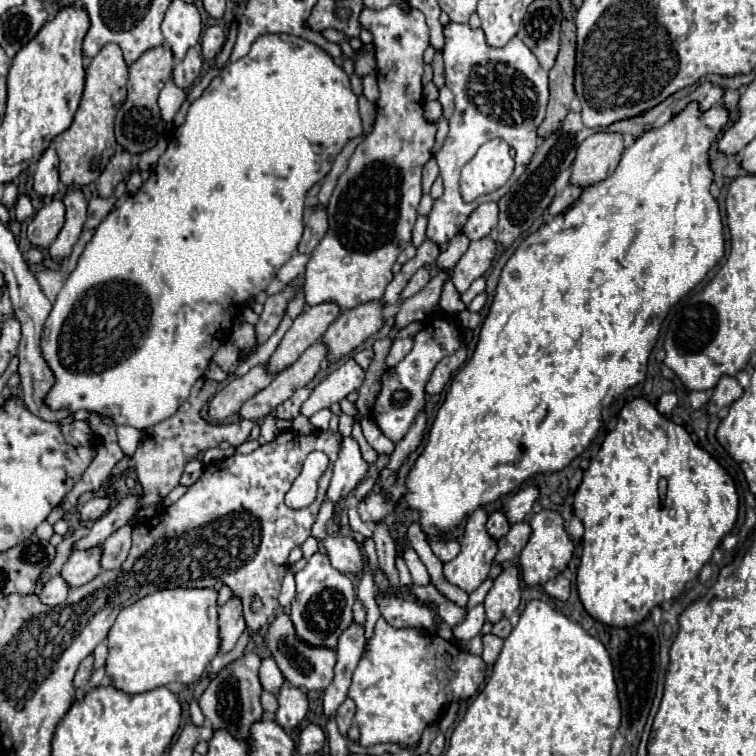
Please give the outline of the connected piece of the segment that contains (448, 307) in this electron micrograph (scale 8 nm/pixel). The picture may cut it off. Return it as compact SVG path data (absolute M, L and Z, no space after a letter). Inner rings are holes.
M446 284L442 290L442 298L440 298L440 306L448 312L448 314L460 314L462 310L466 310L466 304L460 300L460 294L456 292L456 288L452 284Z

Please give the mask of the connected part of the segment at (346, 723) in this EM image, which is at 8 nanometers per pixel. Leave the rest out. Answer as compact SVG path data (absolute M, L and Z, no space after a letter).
M346 698L346 700L340 704L340 708L336 710L336 722L338 722L340 734L344 734L344 736L346 736L348 728L350 728L350 724L352 724L354 710L356 710L356 706L354 706L354 700L352 700L352 698Z

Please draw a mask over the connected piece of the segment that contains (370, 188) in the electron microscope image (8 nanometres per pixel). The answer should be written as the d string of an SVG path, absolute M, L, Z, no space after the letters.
M396 4L378 12L364 8L360 24L372 32L376 46L380 86L380 98L376 102L376 122L372 132L364 138L362 144L358 144L358 148L350 156L344 174L338 178L338 184L328 204L328 232L320 240L318 248L312 252L312 258L306 264L304 272L306 304L314 306L322 302L336 302L342 310L384 296L384 288L392 280L392 264L412 238L412 228L418 218L418 204L422 198L422 168L432 158L436 134L436 124L428 122L422 114L422 56L430 44L428 26L422 12L418 12L416 8L402 10Z

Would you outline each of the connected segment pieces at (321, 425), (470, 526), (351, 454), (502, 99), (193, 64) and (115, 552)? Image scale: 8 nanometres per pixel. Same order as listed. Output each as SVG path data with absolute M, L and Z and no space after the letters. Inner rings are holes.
M324 408L324 410L316 412L316 414L310 418L310 422L312 422L314 428L318 428L318 430L326 430L326 428L328 428L328 422L330 422L330 416L332 416L332 412L330 412L328 408Z
M476 508L464 526L460 554L444 562L446 582L472 594L490 574L490 566L498 552L498 542L486 532L488 514L484 508Z
M346 436L340 440L340 452L338 460L334 464L330 488L326 492L328 500L338 502L344 496L348 496L364 478L368 472L368 462L362 460L360 446L352 436Z
M456 22L444 26L444 38L446 86L454 94L454 114L450 116L448 138L434 156L444 180L444 194L434 202L434 208L428 214L426 236L436 244L446 244L452 240L462 230L462 224L478 204L486 200L498 202L514 184L514 180L518 180L536 152L536 130L544 120L548 104L548 72L540 68L536 56L522 44L522 40L512 38L504 48L494 48L486 42L482 28L472 30L468 24ZM490 138L504 138L516 150L516 170L508 184L498 192L480 196L474 202L464 202L460 196L460 170L470 160L470 156L474 156L476 150Z
M190 48L186 52L184 60L180 60L174 66L172 80L180 88L190 88L200 78L200 70L202 70L202 56L200 56L198 48Z
M124 524L104 542L102 568L106 568L106 570L120 568L128 556L130 546L132 546L132 524Z

